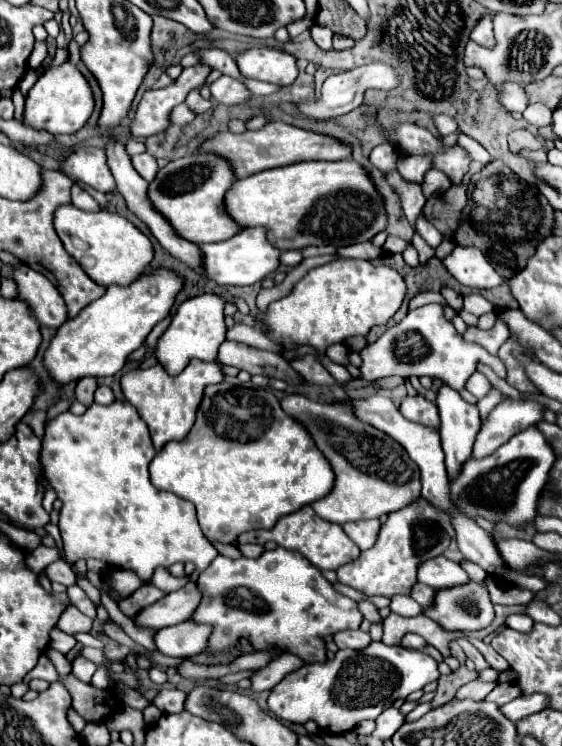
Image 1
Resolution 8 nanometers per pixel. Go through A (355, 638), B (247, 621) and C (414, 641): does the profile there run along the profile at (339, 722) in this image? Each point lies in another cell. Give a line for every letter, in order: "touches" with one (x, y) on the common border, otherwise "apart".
A: touches (356, 649)
B: touches (314, 663)
C: touches (408, 647)

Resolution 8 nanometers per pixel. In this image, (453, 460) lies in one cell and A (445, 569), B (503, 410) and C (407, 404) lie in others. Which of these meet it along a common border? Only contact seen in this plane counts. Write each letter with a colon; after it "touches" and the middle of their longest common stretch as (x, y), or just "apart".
A: apart
B: touches (475, 438)
C: touches (438, 415)

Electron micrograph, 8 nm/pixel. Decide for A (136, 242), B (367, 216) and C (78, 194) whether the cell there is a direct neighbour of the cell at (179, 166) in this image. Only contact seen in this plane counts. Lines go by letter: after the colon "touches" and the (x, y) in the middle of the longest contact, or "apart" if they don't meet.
A: apart
B: touches (225, 210)
C: apart

